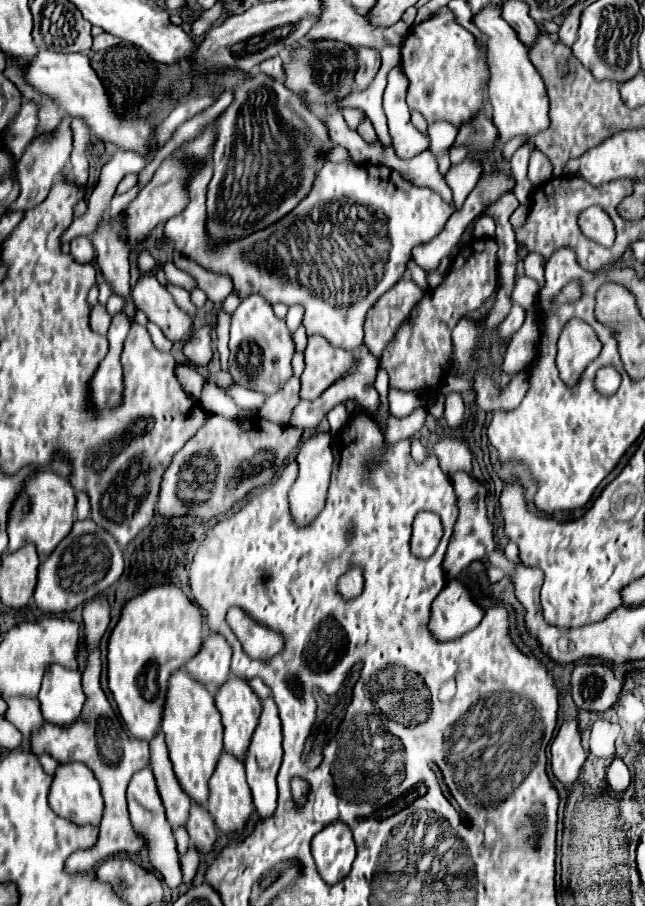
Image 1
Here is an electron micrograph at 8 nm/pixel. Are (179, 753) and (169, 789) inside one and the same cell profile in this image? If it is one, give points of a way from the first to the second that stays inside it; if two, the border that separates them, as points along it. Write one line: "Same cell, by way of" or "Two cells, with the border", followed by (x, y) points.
Two cells, with the border (160, 731), (163, 731), (165, 737), (174, 775), (177, 777), (182, 791), (185, 791), (185, 794), (189, 796), (192, 803)

